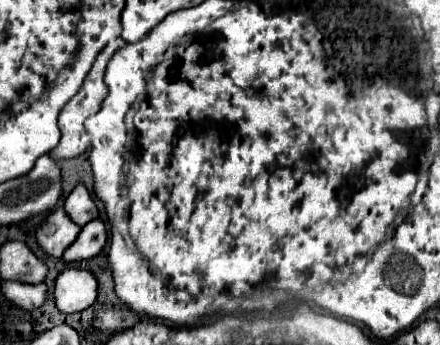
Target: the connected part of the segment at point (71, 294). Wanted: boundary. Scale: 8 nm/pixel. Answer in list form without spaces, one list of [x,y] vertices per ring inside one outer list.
[[[68,268],[56,278],[54,302],[64,314],[82,312],[98,298],[98,280],[84,268]]]

